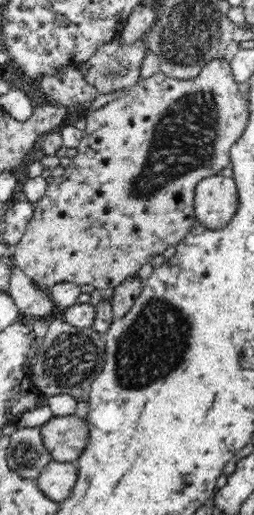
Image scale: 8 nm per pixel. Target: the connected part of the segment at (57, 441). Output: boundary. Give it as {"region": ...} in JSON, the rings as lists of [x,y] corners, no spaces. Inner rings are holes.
{"region":[[[76,414],[66,417],[52,416],[40,426],[40,432],[52,460],[62,463],[75,463],[89,440],[88,424]]]}

